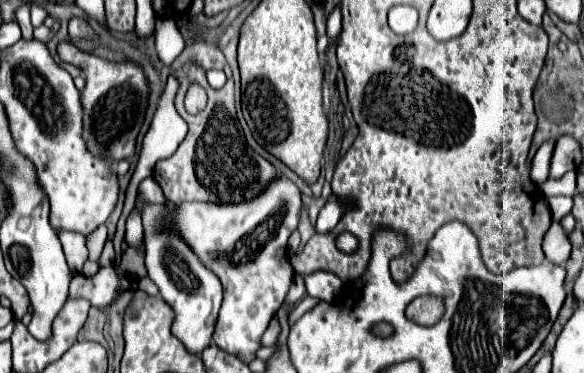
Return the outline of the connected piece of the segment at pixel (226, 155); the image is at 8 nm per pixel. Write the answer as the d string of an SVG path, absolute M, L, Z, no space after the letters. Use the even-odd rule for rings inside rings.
M188 61L180 69L172 71L172 75L178 79L180 87L176 93L176 109L180 117L188 123L190 131L184 139L184 143L178 147L178 151L162 159L156 165L154 179L162 187L164 197L168 203L180 203L180 201L202 201L202 203L242 203L258 197L276 177L278 171L260 155L256 155L244 141L244 133L236 121L236 109L234 109L234 83L228 79L228 83L222 89L212 89L206 81L206 71L196 63ZM188 83L200 83L208 93L208 105L204 111L190 115L184 109L184 95L188 89Z

